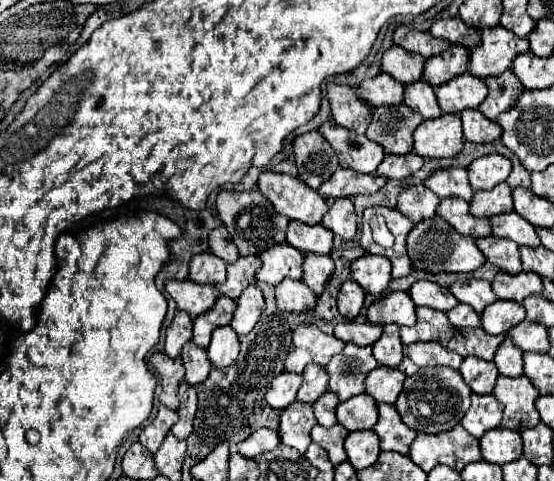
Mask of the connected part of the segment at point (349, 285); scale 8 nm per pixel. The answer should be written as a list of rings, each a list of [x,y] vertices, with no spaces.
[[[346,281],[342,287],[340,287],[340,293],[338,293],[338,311],[346,317],[346,319],[354,319],[360,309],[362,309],[362,303],[364,303],[364,289],[356,283],[356,281]]]

